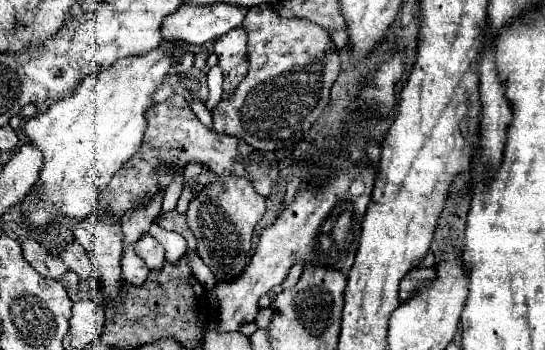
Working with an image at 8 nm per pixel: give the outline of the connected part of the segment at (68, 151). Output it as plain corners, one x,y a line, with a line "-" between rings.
162,40
160,46
148,54
116,60
110,68
84,78
72,96
54,102
44,114
26,122
24,132
28,140
44,152
44,168
40,170
36,186
24,198
22,208
28,212
24,222
28,222
32,228
46,230
50,224
58,222
62,214
68,214
70,218
86,218
94,210
94,198
100,196
102,188
124,166
124,162
138,152
142,136
148,128
146,110
154,106
152,96
178,64
178,58
168,54
168,44
172,44
172,40

